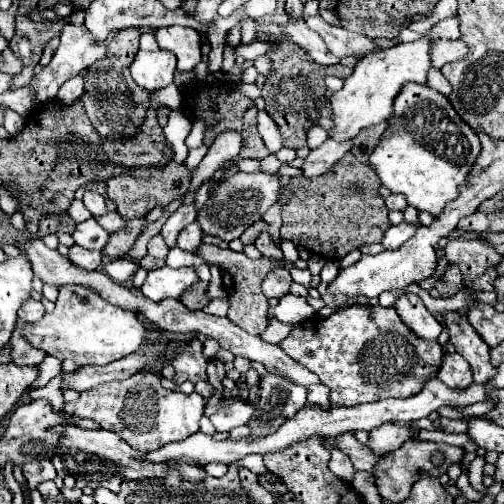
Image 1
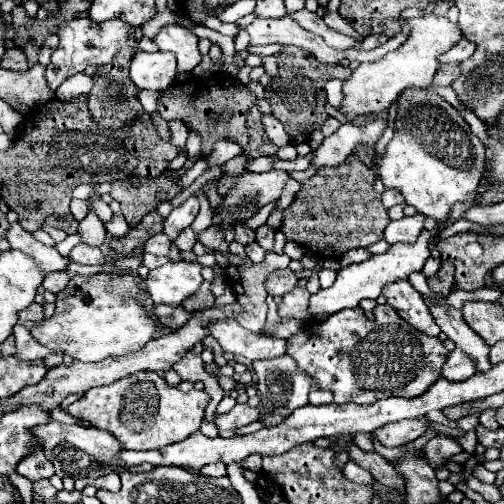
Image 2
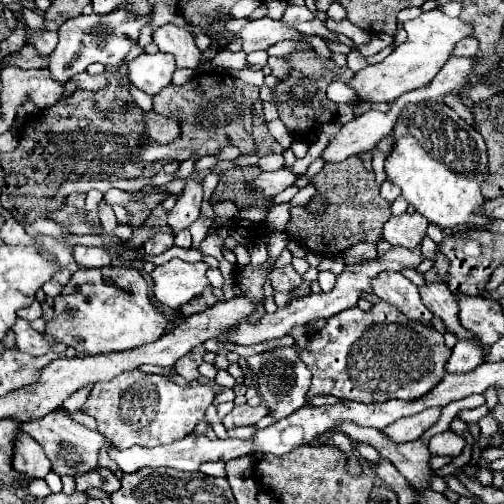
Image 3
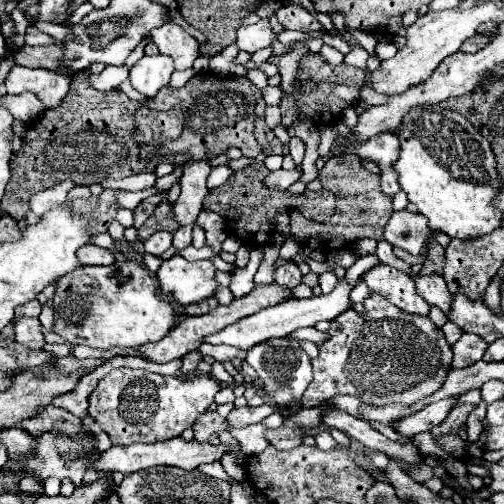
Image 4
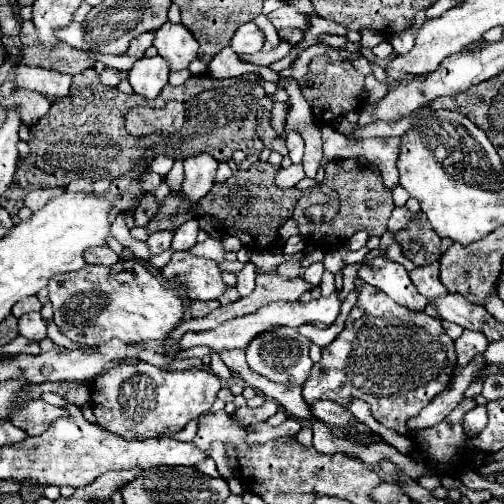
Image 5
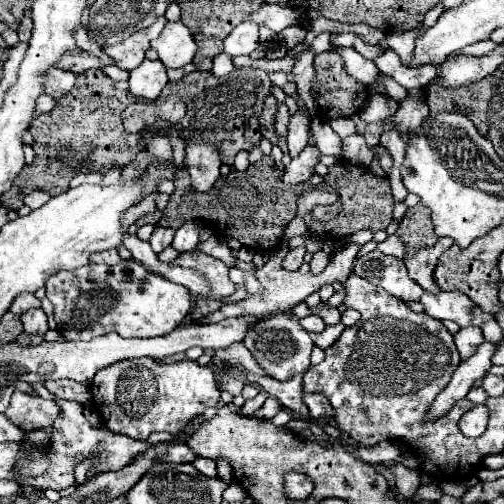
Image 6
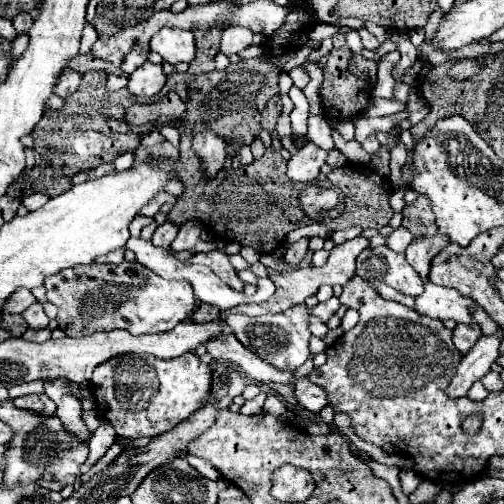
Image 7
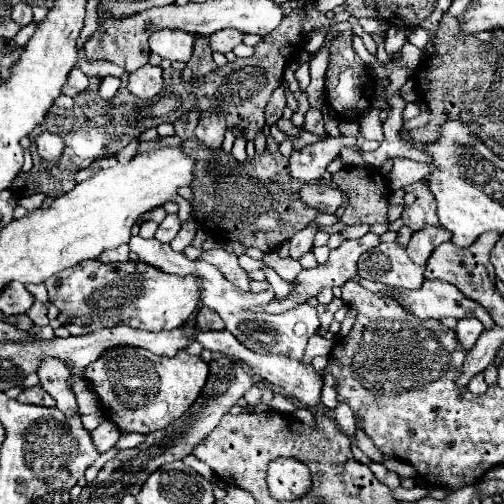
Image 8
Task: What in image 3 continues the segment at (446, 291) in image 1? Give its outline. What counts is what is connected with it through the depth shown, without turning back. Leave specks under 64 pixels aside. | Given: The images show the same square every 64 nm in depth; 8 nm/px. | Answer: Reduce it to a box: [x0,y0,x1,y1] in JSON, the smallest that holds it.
[424,250,448,282]

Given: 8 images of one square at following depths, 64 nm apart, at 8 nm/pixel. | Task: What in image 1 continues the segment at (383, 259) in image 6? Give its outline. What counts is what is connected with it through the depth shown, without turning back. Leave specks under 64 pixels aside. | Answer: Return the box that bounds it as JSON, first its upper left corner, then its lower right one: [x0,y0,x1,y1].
[394,292,442,340]

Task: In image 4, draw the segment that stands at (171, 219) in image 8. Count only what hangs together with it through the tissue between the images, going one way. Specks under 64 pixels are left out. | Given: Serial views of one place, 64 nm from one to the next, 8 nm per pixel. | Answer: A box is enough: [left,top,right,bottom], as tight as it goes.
[144,232,172,256]

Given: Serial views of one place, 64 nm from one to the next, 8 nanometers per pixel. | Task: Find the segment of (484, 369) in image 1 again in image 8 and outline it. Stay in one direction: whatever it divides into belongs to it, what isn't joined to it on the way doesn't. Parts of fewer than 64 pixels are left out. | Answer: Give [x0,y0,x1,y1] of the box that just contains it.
[406,228,450,266]

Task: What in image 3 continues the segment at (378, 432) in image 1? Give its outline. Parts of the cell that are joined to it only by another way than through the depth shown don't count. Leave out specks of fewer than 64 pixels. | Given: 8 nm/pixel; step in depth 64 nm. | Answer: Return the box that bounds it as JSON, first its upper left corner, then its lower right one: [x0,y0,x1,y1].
[382,408,440,444]

